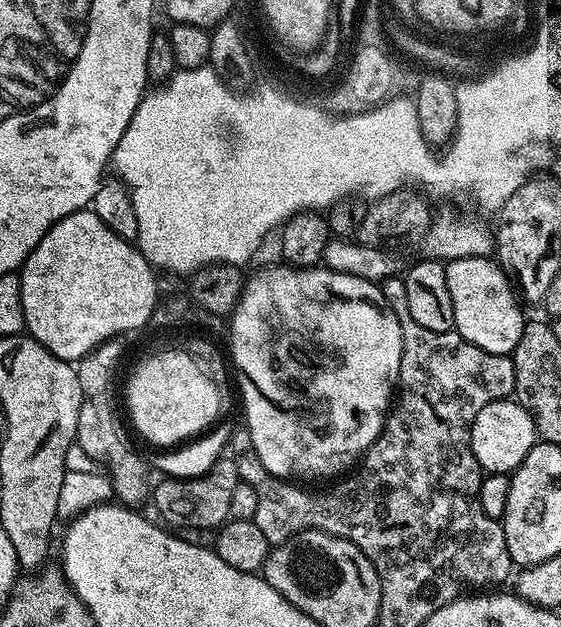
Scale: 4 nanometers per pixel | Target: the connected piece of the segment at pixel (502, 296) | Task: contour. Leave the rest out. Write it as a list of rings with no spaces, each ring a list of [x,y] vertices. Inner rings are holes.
[[[477,255],[463,259],[451,259],[446,263],[448,277],[448,293],[452,297],[452,313],[455,315],[454,330],[464,341],[472,341],[480,349],[497,355],[510,355],[520,341],[527,320],[522,319],[522,311],[518,308],[519,296],[510,282],[510,278],[502,272],[493,258]]]

